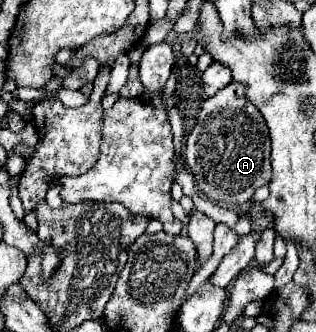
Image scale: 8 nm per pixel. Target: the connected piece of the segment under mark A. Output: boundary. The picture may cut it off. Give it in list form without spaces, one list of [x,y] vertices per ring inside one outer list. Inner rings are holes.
[[[232,81],[230,85],[226,85],[216,95],[204,101],[196,125],[186,137],[184,161],[190,167],[190,173],[194,175],[194,181],[206,199],[218,201],[218,205],[234,207],[252,201],[254,191],[270,183],[272,167],[268,151],[270,139],[264,117],[246,99],[244,87]],[[224,139],[232,139],[236,141],[236,145],[232,145],[230,149],[230,143],[228,147],[222,143]]]

